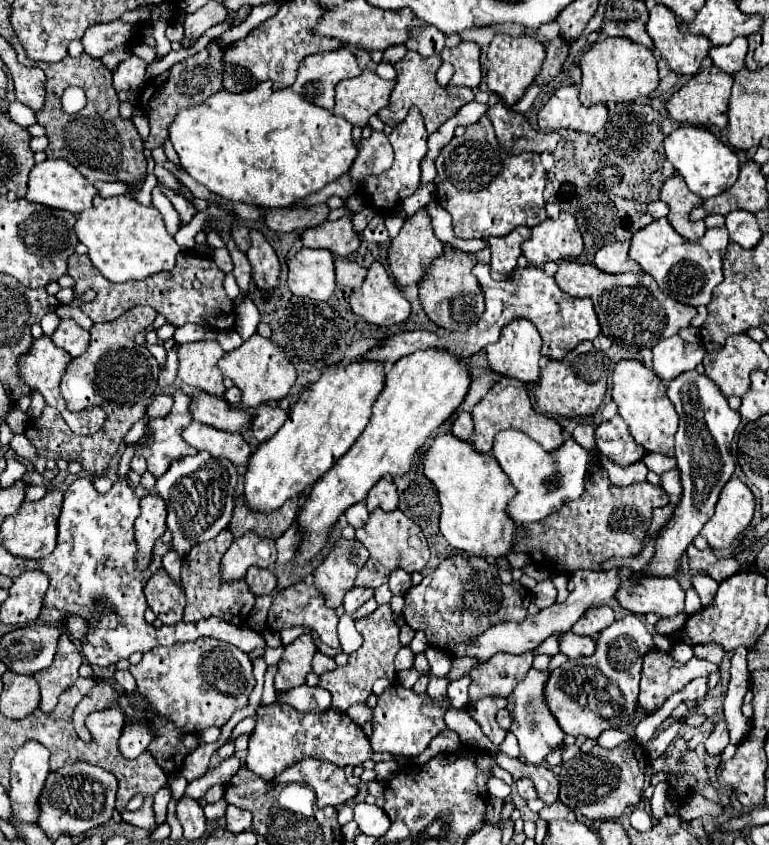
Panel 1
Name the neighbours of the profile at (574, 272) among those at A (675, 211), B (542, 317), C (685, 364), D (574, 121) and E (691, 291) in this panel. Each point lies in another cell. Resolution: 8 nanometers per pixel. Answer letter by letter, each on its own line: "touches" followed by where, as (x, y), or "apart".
A: apart
B: touches (580, 297)
C: touches (664, 338)
D: apart
E: touches (664, 292)

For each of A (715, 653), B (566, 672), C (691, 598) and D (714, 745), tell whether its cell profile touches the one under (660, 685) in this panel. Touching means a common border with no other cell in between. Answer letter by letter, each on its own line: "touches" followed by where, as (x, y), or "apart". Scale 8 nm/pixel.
A: touches (707, 660)
B: touches (640, 673)
C: apart
D: apart

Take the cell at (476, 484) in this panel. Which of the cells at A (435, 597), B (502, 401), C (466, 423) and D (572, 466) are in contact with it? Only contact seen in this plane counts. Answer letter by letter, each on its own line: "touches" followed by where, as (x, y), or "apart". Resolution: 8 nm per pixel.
A: touches (471, 555)
B: touches (478, 450)
C: touches (458, 437)
D: touches (510, 484)

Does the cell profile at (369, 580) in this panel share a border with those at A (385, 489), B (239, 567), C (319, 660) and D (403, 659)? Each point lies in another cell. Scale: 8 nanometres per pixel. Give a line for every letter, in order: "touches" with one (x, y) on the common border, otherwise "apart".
A: touches (382, 509)
B: apart
C: apart
D: apart

